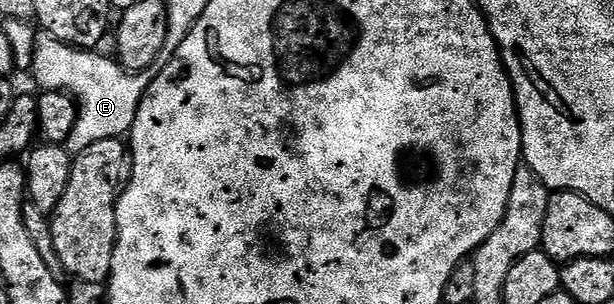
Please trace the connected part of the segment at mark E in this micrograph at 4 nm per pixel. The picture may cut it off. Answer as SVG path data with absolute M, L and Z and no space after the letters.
M40 30L35 36L35 55L31 59L29 68L30 74L35 74L35 79L40 83L43 91L65 91L75 98L79 104L79 116L77 125L73 125L73 133L69 133L66 141L66 148L72 153L78 153L89 149L93 141L109 141L126 136L131 130L133 121L137 117L137 109L143 100L143 94L149 89L149 85L154 81L156 72L154 70L142 73L132 73L126 69L119 71L99 71L103 67L103 59L100 52L95 49L80 49L70 47L68 43L62 43L59 39L54 39L48 31Z

